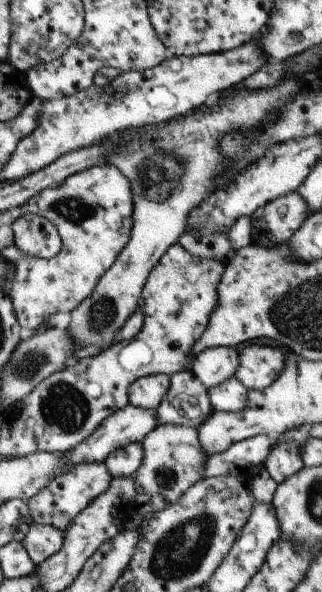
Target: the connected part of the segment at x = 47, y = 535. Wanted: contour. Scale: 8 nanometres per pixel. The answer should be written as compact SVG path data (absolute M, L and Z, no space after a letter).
M33 523L21 542L31 561L38 566L61 549L63 540L64 533L57 527Z

